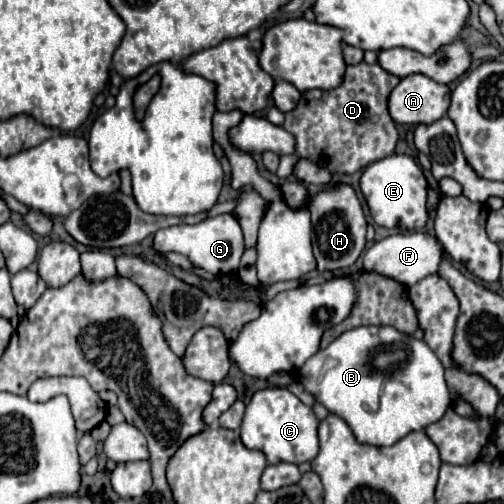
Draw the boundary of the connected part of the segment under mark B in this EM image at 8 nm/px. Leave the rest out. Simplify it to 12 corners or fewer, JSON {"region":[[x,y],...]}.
{"region":[[392,326],[340,334],[298,380],[356,440],[452,406],[438,356]]}

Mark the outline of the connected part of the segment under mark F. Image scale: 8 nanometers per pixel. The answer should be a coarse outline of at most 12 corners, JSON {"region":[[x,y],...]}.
{"region":[[426,232],[374,242],[364,270],[412,286],[436,274],[442,246]]}

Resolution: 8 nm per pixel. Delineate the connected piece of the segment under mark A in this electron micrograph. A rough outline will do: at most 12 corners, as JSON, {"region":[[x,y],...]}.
{"region":[[410,74],[392,90],[398,124],[432,124],[446,114],[448,86]]}

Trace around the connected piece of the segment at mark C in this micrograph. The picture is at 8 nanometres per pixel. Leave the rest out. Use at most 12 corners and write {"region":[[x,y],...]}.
{"region":[[288,388],[258,390],[242,442],[268,464],[310,462],[318,420]]}

